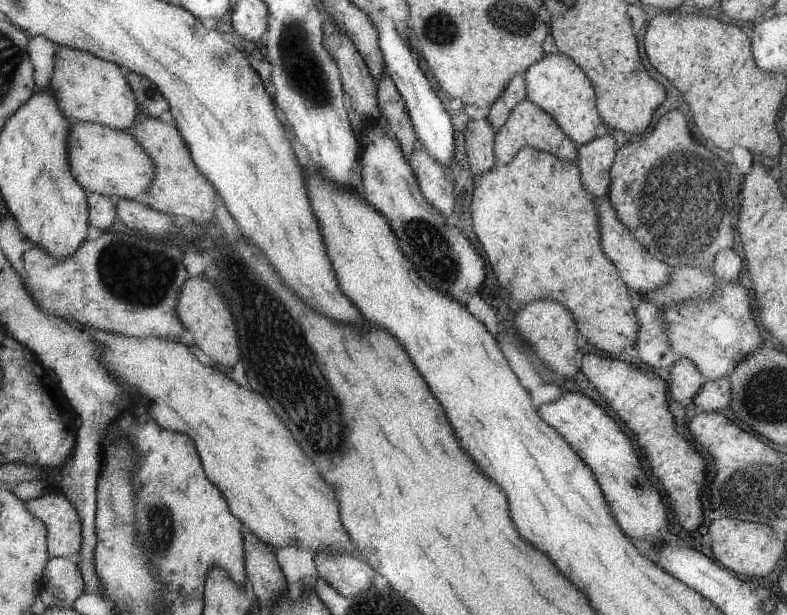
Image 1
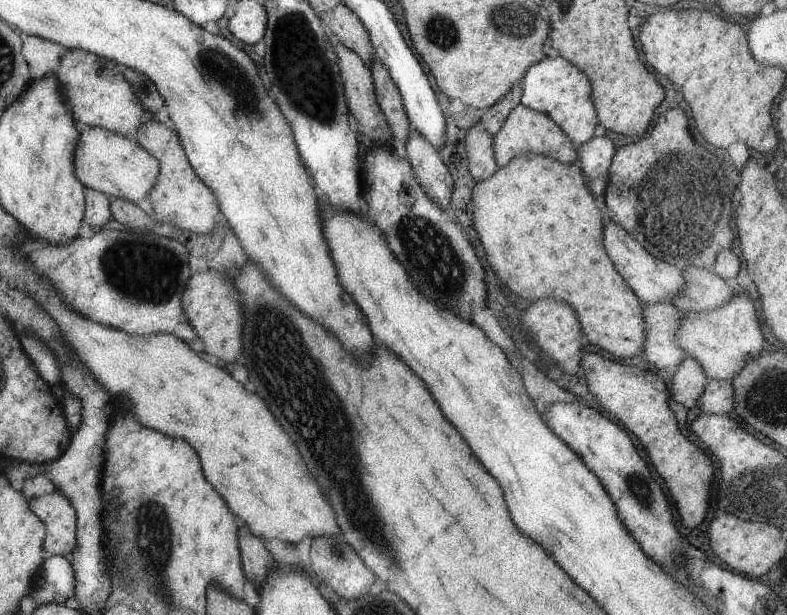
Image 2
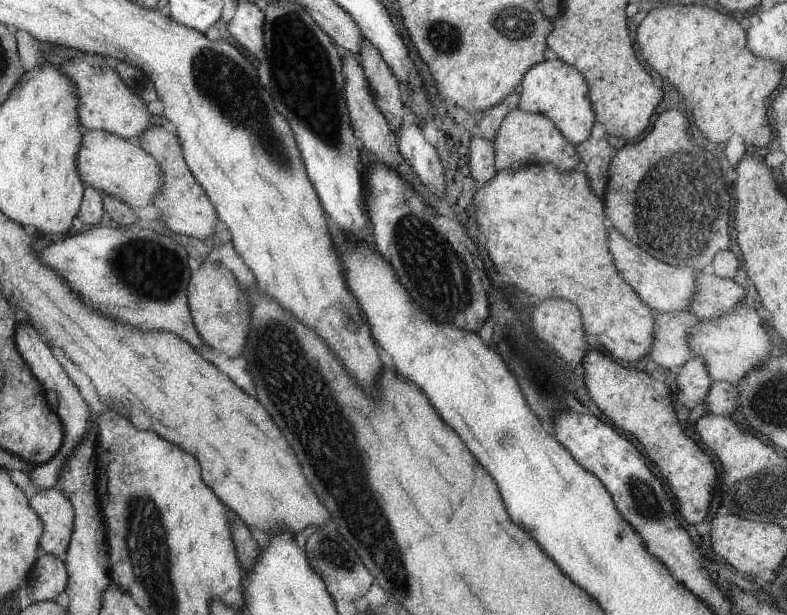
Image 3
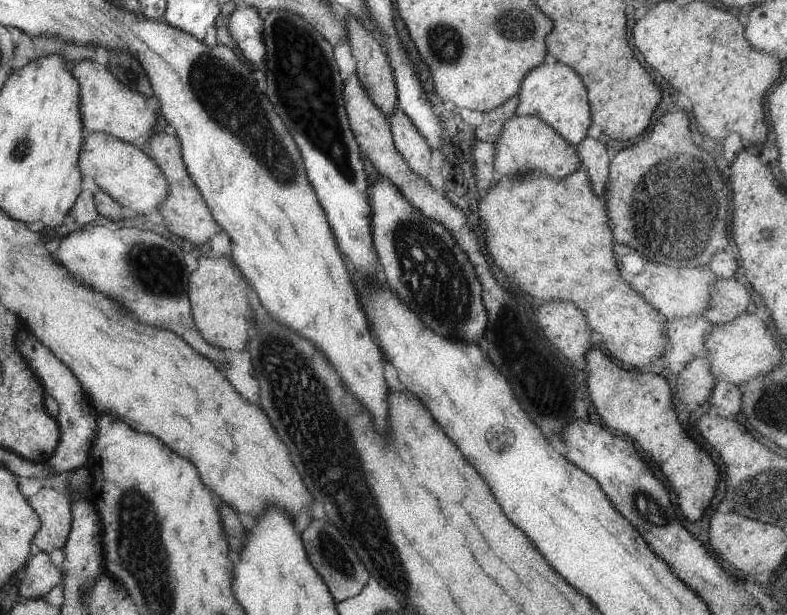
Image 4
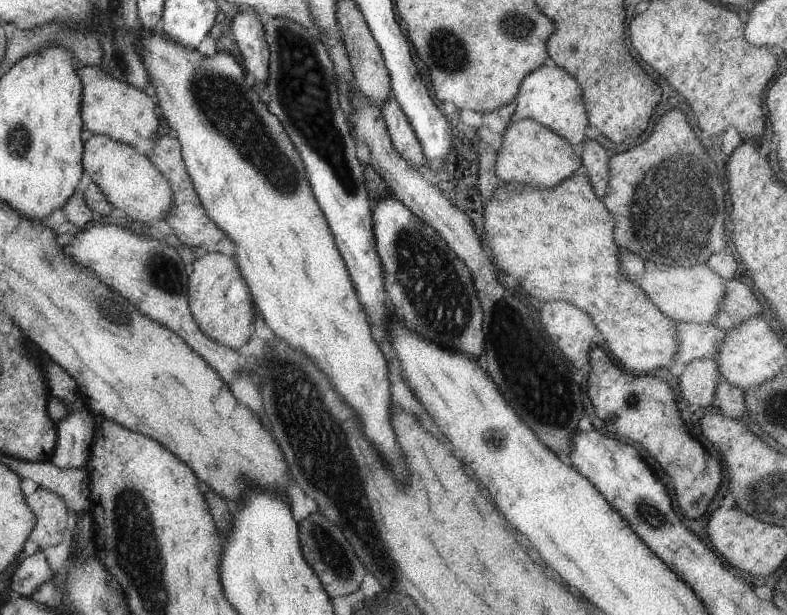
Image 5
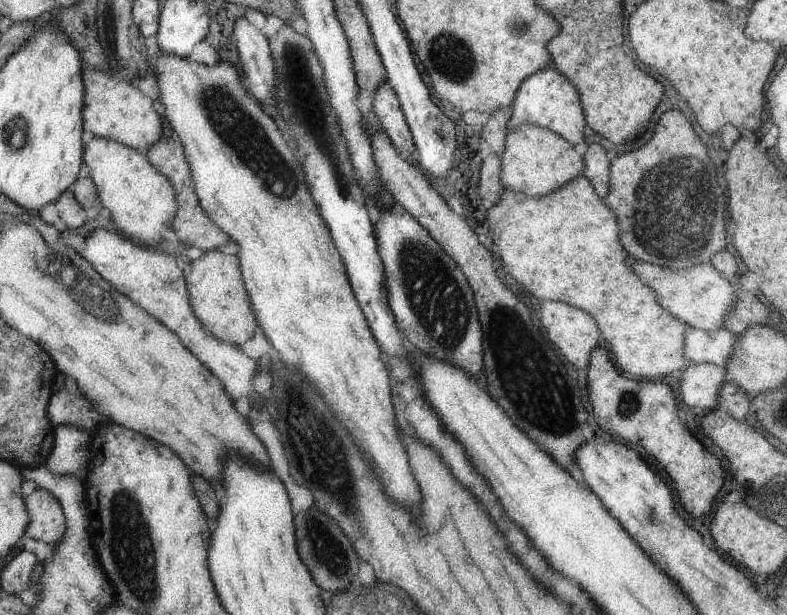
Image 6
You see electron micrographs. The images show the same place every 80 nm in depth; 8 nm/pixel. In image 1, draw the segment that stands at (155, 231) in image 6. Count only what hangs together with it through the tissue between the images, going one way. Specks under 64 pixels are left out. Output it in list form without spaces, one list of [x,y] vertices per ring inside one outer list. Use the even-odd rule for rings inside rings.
[[[71,121],[69,167],[74,180],[88,193],[142,200],[155,175],[154,161],[130,131],[114,130],[91,122]]]

